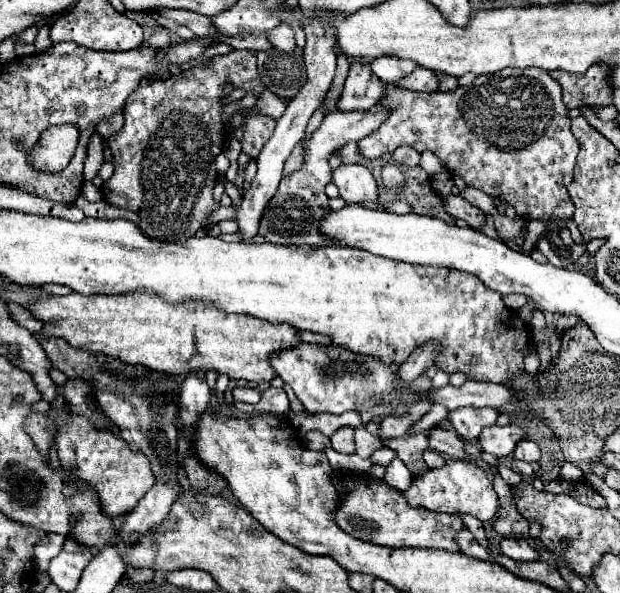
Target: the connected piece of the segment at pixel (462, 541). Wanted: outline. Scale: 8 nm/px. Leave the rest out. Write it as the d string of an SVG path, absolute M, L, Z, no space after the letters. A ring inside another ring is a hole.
M462 528L462 530L456 534L456 544L458 544L460 552L464 552L466 556L472 556L472 558L478 558L478 560L490 560L488 550L484 550L484 548L474 540L474 536L472 536L466 528Z

